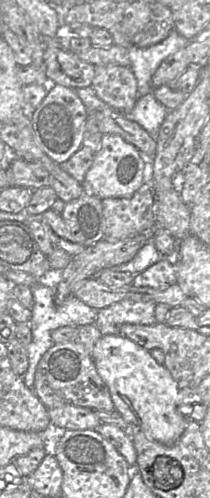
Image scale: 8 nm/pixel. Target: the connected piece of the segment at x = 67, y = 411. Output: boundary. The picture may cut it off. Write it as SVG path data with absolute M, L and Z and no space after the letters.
M70 404L48 409L48 415L51 423L61 429L96 429L101 423L94 410Z

